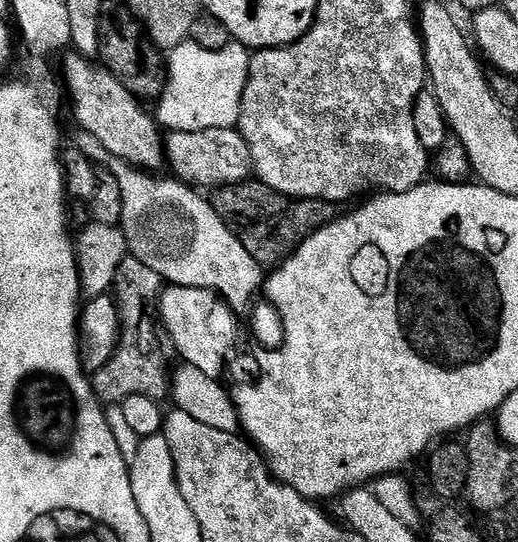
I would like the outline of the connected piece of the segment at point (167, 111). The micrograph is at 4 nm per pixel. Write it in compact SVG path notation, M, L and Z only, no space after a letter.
M184 41L167 57L167 76L155 112L158 124L168 132L232 129L241 120L241 100L249 78L251 53L244 45L231 43L219 51L207 51L193 41Z

